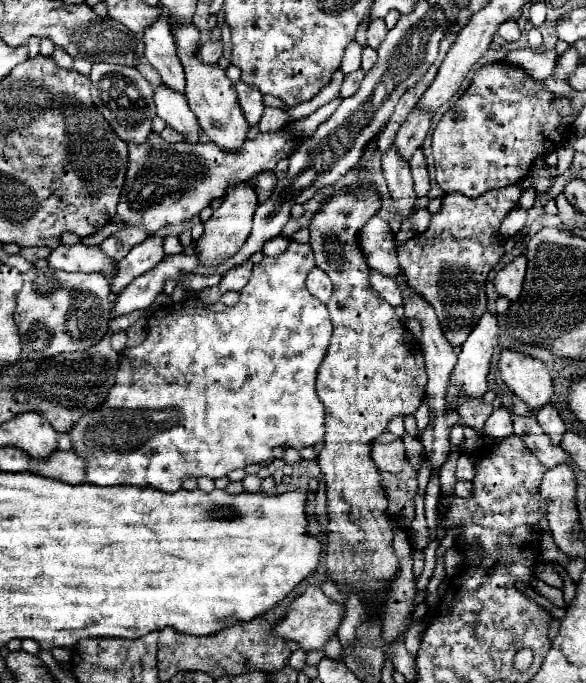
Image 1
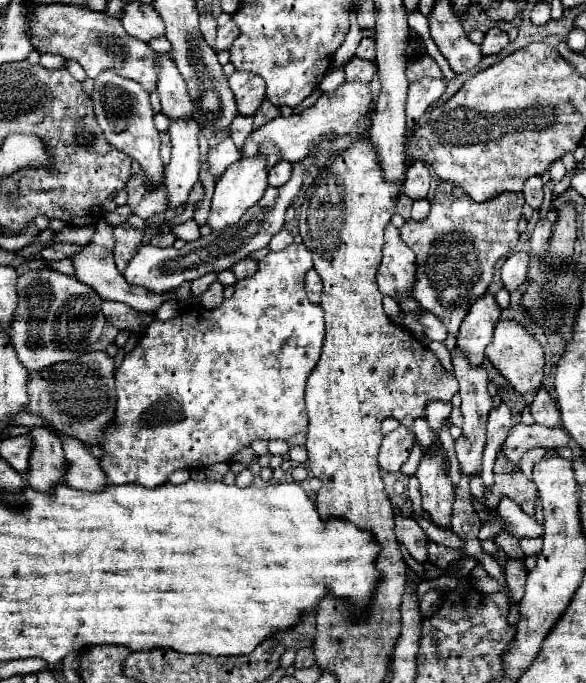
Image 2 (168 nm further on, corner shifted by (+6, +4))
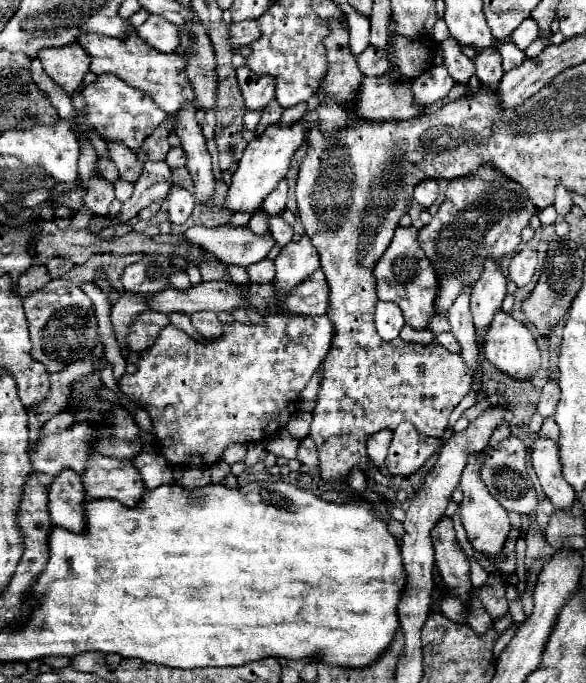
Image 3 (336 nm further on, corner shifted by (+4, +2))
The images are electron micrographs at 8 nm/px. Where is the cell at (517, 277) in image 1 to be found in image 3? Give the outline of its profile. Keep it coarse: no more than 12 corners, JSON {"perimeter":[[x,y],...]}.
{"perimeter":[[534,250],[518,252],[508,278],[524,288],[536,270]]}

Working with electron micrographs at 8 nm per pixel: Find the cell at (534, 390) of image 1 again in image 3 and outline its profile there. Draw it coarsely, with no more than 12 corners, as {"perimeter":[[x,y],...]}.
{"perimeter":[[498,312],[484,356],[498,370],[528,380],[540,370],[530,328]]}

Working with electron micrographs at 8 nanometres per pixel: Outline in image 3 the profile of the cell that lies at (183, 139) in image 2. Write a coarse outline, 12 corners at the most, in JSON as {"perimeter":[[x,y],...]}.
{"perimeter":[[172,186],[168,194],[170,222],[184,224],[196,206],[194,196]]}

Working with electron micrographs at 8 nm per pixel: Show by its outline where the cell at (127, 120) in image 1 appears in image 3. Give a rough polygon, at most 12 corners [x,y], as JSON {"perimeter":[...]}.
{"perimeter":[[146,162],[134,194],[122,204],[126,222],[170,192],[172,170],[166,162]]}

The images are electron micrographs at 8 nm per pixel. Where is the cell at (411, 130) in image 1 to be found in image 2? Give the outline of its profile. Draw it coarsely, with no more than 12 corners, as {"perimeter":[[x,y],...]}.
{"perimeter":[[444,78],[410,82],[406,118],[414,130],[446,90]]}

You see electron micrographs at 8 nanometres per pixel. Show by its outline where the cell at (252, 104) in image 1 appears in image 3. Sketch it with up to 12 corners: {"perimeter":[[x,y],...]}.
{"perimeter":[[236,70],[246,110],[274,100],[274,78]]}

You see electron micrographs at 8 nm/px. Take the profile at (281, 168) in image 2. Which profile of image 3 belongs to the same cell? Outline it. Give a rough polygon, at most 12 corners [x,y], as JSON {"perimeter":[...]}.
{"perimeter":[[284,178],[264,200],[262,210],[280,214],[286,208],[288,180]]}

